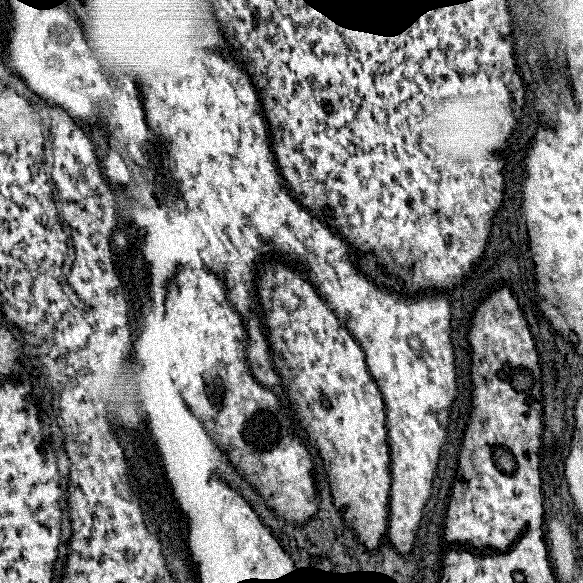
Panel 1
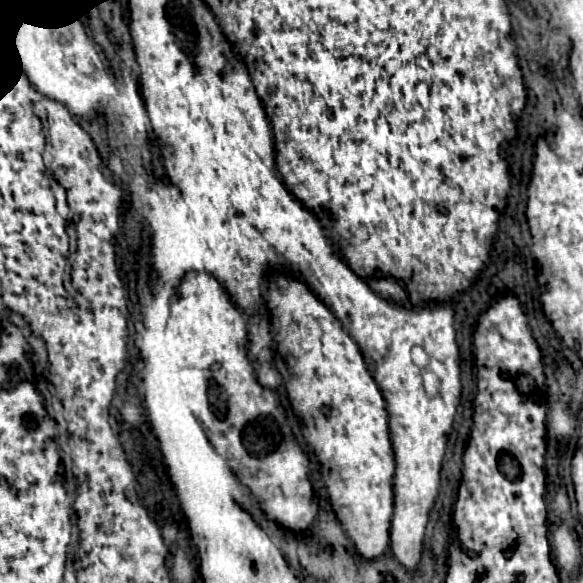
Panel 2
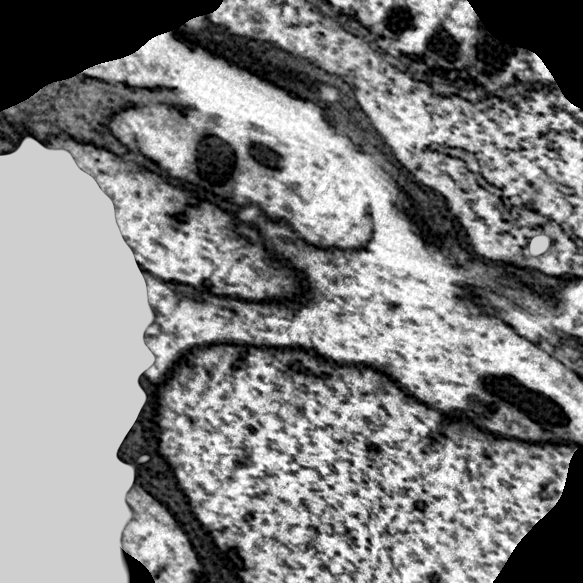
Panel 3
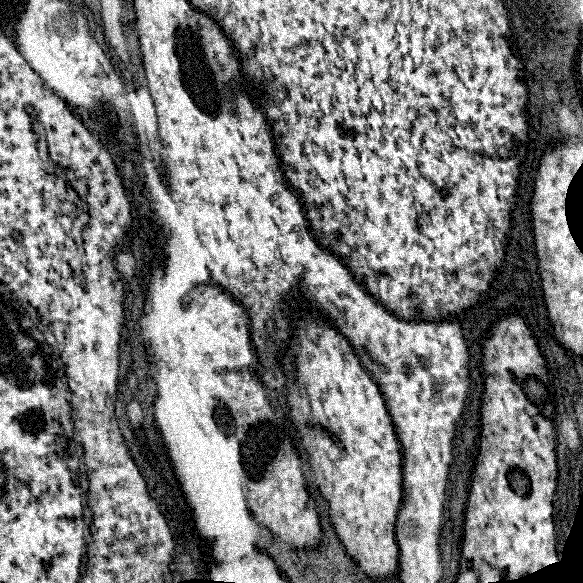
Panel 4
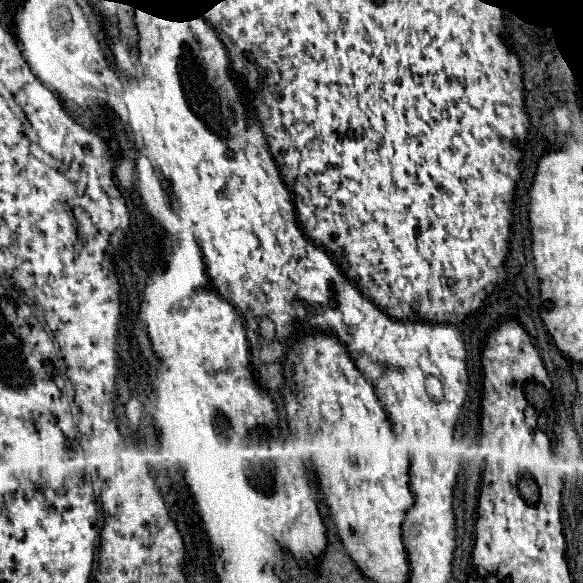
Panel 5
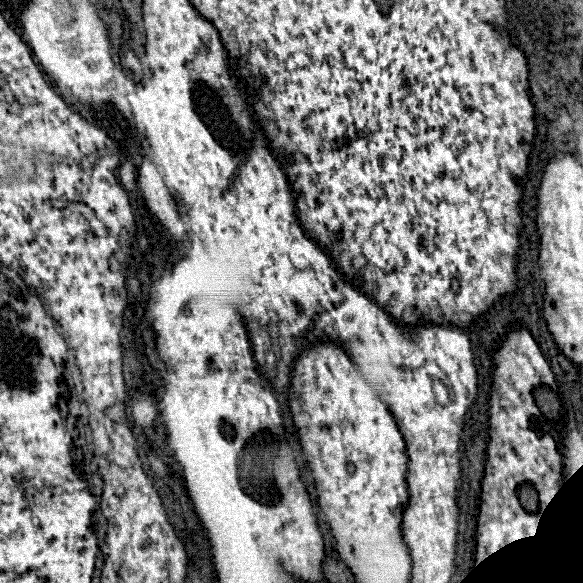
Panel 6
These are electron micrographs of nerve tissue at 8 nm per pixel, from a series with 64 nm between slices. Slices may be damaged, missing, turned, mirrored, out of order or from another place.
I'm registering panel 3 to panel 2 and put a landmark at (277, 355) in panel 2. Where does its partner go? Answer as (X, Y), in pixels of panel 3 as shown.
(260, 235)

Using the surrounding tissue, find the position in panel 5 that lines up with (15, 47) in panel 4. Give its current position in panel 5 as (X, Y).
(11, 47)

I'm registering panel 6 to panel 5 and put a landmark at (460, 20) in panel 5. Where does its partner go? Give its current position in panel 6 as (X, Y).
(464, 20)

